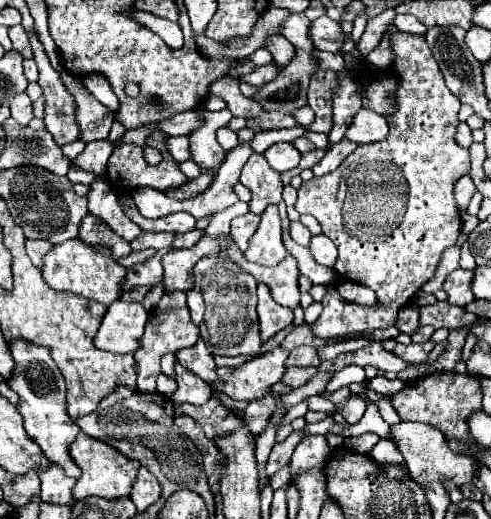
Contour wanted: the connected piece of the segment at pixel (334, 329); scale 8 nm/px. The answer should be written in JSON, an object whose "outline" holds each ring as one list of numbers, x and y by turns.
{"outline":[[394,24,388,26,386,34,390,36,390,50,394,54,390,70,376,72,368,68,364,60,360,60,356,74,362,78,392,74,398,78,398,88,394,96,396,106,388,114,388,138,380,142,358,144,358,150,350,154,334,172,302,182,302,186,298,188,298,200,294,204,300,214,312,214,320,222,322,234,336,244,338,260,334,270,338,272,338,276,342,280,372,288,378,296,380,306,368,308,348,304,338,296,336,288,330,288,322,300,324,310,320,318,312,324,314,336,318,338,336,338,352,332,372,332,376,328,394,326,398,310,406,306,412,300,412,294,416,294,436,274,442,252,450,246,456,246,460,236,462,218,452,190,456,180,470,172,470,154,466,148,458,146,454,138,460,100,444,84,444,76,440,74,440,68,432,58,430,46,424,36,400,32]]}

